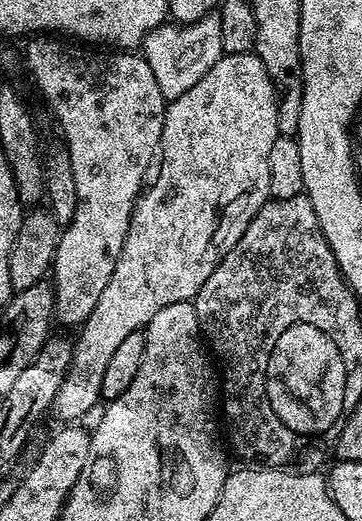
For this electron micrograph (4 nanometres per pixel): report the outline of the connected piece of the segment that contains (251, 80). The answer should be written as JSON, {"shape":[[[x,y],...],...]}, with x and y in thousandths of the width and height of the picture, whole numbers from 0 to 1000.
{"shape":[[[630,102],[599,117],[541,159],[541,167],[508,175],[459,203],[453,251],[442,280],[436,342],[395,361],[370,388],[354,451],[343,459],[343,482],[320,497],[320,520],[298,536],[298,551],[276,564],[254,605],[213,633],[215,647],[202,653],[199,697],[182,714],[177,735],[155,750],[144,779],[160,791],[163,810],[204,812],[260,775],[273,775],[287,735],[287,712],[334,655],[378,631],[401,633],[420,605],[434,605],[450,589],[472,582],[533,580],[536,570],[575,543],[575,528],[597,520],[613,493],[674,451],[685,428],[749,384],[740,351],[740,298],[751,274],[773,261],[762,244],[768,186],[718,121],[710,102]]]}

